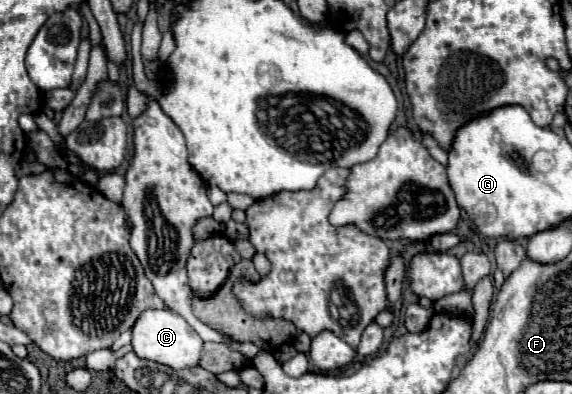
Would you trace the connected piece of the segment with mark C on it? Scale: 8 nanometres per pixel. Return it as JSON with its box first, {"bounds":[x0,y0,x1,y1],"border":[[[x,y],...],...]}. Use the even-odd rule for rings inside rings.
{"bounds":[132,310,202,370],"border":[[[146,310],[134,324],[132,332],[132,348],[140,358],[154,360],[158,364],[166,364],[174,370],[178,368],[194,368],[200,364],[202,356],[202,338],[196,330],[178,314],[170,310]]]}

